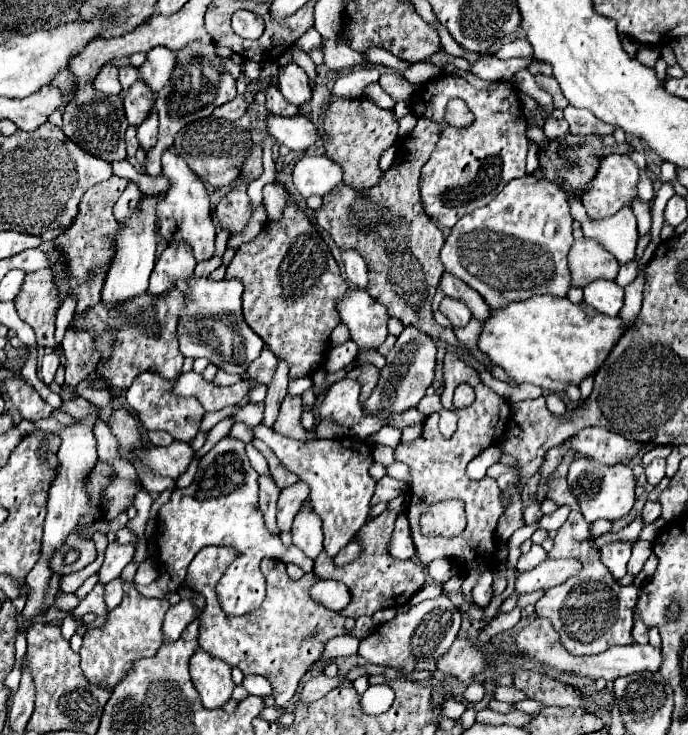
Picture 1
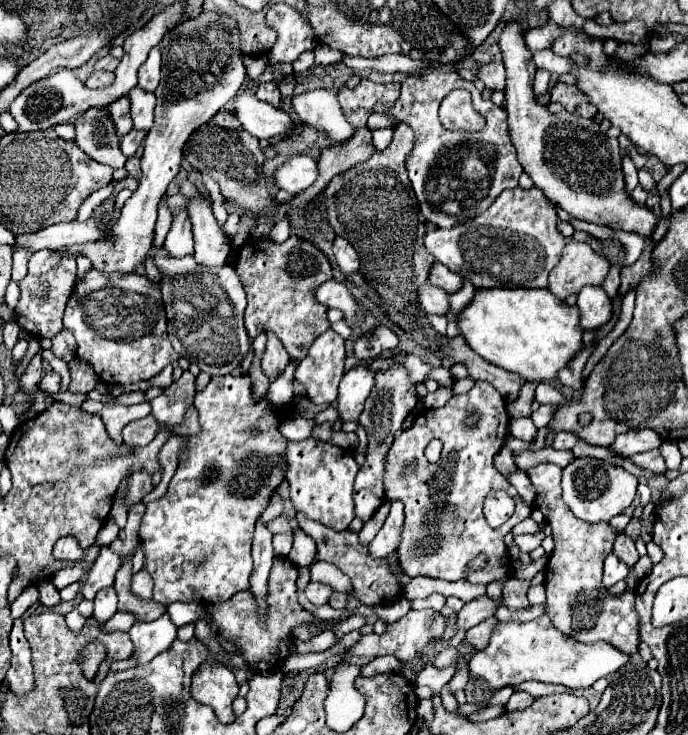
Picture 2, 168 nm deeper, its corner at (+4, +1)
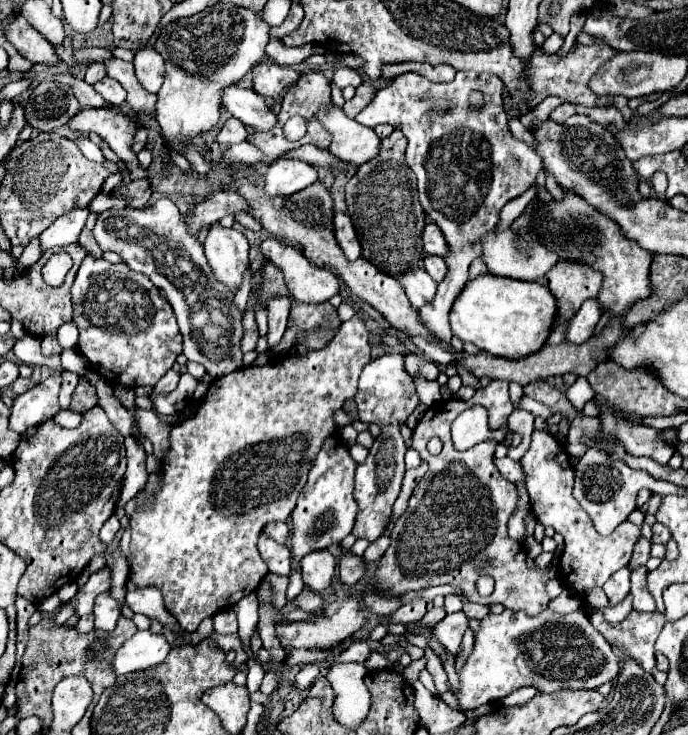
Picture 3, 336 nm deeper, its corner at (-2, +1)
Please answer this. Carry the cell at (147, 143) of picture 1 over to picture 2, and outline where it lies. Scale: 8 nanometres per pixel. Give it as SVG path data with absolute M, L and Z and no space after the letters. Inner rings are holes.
M133 87L129 91L131 99L131 117L135 123L135 129L149 131L153 125L153 109L155 109L155 95L147 93L139 87Z

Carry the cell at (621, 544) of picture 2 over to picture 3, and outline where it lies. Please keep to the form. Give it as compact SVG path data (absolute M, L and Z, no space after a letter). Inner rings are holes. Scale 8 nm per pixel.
M631 569L633 609L643 611L643 613L653 613L653 611L657 611L657 605L645 587L645 577L647 577L647 569Z

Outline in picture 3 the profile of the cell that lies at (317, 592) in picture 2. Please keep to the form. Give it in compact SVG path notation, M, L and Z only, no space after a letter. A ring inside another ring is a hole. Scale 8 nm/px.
M303 589L297 597L295 597L295 603L299 609L307 611L307 613L313 613L317 611L321 605L323 605L323 597L311 589Z

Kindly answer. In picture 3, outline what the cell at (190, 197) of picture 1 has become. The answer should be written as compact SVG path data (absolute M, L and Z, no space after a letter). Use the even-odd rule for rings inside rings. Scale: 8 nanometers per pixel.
M213 225L205 239L205 255L213 275L227 285L231 293L237 293L243 275L249 269L249 241L239 229L225 229Z

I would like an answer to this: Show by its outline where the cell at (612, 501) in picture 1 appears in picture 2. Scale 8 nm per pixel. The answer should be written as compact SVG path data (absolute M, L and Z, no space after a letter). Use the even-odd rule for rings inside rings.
M581 457L563 469L563 501L569 505L575 517L587 523L609 521L631 505L637 493L637 483L637 477L625 469L619 469L619 465L611 465L593 457Z

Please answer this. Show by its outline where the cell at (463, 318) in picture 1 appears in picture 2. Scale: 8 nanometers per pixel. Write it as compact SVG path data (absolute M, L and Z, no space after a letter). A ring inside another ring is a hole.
M425 283L423 287L419 287L419 303L421 303L421 309L425 313L435 313L435 315L447 315L451 305L449 305L449 295L431 285L431 283Z

